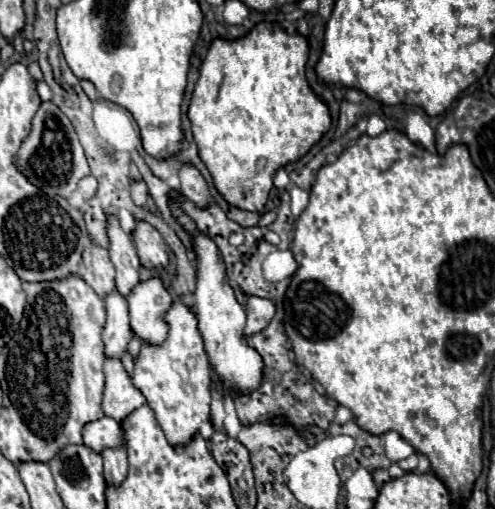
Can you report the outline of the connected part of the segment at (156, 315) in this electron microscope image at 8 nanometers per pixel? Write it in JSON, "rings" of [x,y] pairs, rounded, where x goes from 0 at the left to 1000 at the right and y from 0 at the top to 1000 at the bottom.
{"rings":[[[323,544],[283,552],[259,580],[263,642],[287,670],[327,670],[335,662],[335,639],[327,639],[327,615],[343,603],[347,576],[331,564]]]}

